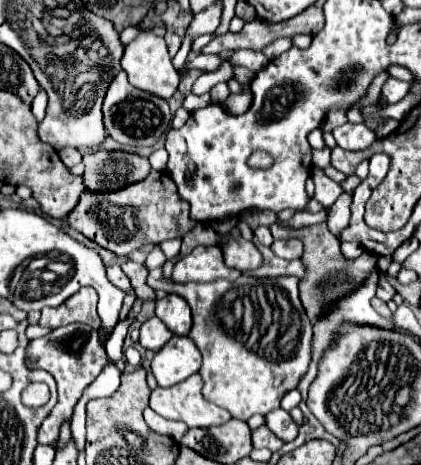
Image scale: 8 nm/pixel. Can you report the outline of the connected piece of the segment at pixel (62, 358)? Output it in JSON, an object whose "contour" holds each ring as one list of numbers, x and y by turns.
{"contour":[[71,323,71,325,59,327,55,331,47,333,45,337,33,339,29,343,29,347,27,347,27,367,49,371,55,377,57,389,59,389,59,401,57,401,51,413,47,415,43,425,39,427,37,441,41,445,49,445,49,443,57,441,61,425,65,421,71,421,73,409,75,409,77,401,81,399,83,389,103,371,107,361,109,361,109,357,107,357,105,351,89,351,89,325,83,325,83,323]]}

